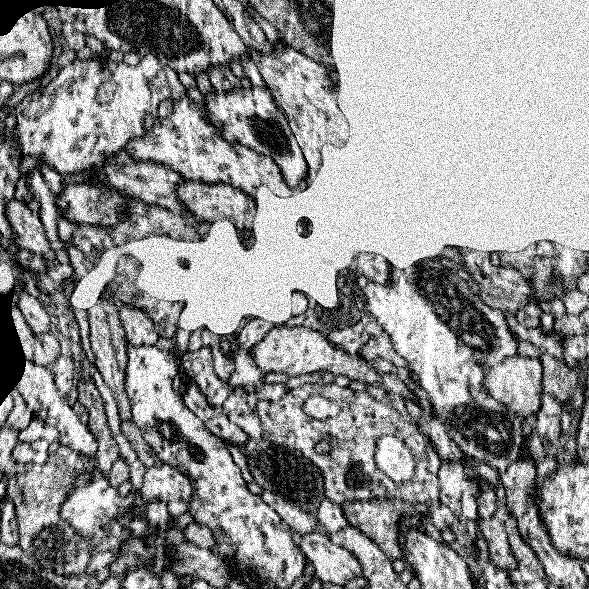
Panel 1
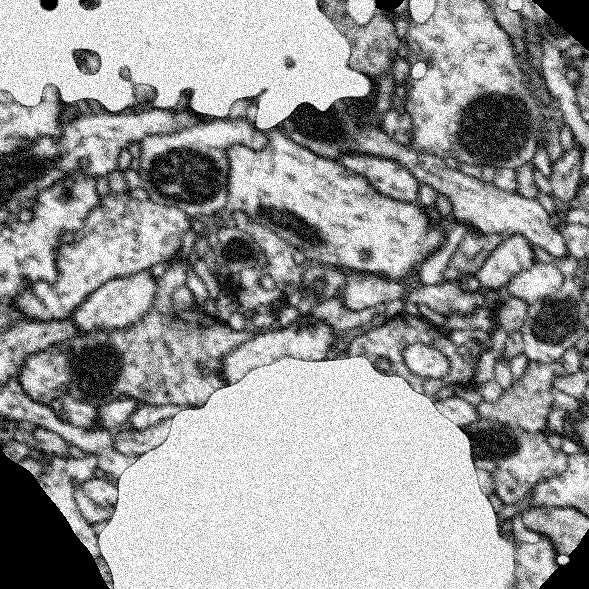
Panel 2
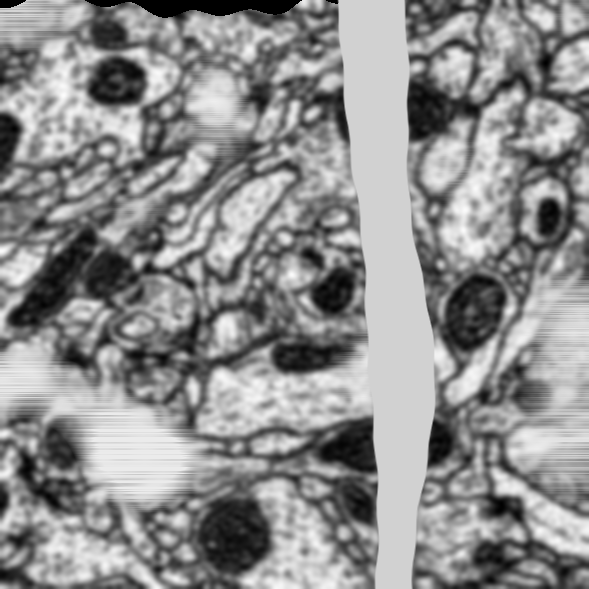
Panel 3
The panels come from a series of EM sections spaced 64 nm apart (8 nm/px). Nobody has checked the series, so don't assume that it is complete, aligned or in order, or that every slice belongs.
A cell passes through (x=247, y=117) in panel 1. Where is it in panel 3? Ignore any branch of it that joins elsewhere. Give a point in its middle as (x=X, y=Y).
(x=475, y=316)

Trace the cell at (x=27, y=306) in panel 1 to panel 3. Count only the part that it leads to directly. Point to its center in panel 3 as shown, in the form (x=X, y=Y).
(x=217, y=26)

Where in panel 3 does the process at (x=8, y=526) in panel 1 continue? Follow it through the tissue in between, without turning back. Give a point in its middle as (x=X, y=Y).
(x=73, y=17)

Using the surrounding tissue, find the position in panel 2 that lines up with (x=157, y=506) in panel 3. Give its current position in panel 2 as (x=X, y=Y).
(x=531, y=204)

